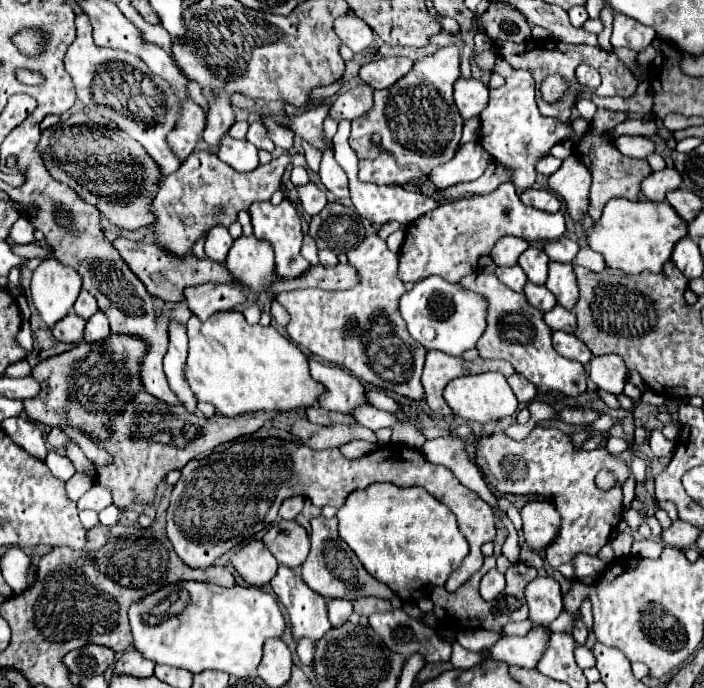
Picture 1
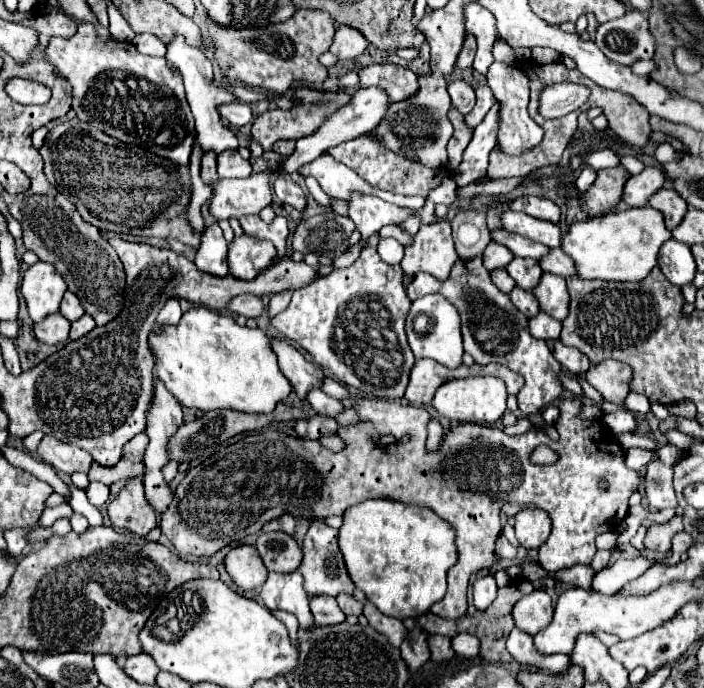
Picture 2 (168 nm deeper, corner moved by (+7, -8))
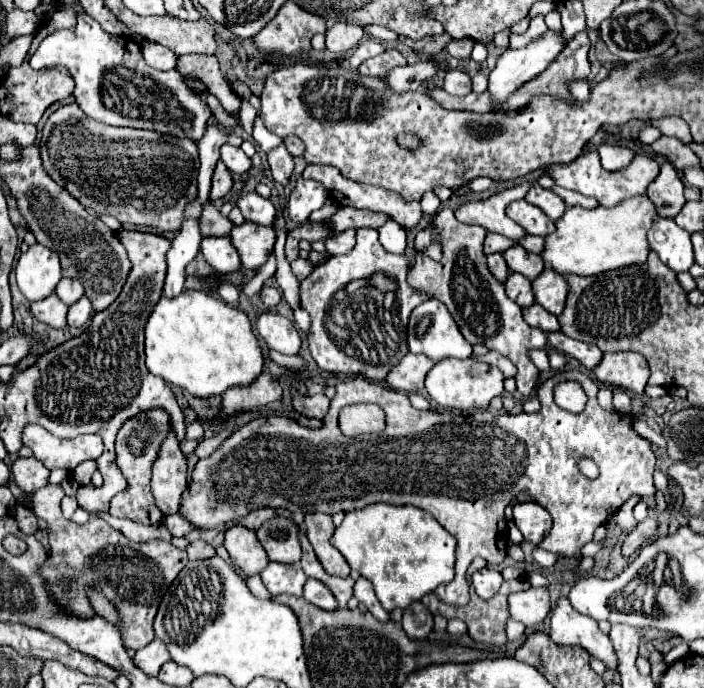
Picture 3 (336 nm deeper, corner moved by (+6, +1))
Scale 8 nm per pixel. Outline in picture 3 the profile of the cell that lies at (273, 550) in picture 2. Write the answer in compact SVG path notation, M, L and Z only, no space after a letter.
M272 518L264 522L256 534L270 560L288 564L288 560L294 558L290 562L300 562L302 550L298 542L298 526L290 518Z

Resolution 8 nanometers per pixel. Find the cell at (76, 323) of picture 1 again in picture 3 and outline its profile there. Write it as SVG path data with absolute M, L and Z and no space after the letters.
M52 294L50 298L44 298L42 302L34 302L30 312L34 314L34 318L38 318L40 322L44 322L52 328L64 328L66 326L68 306L62 304L56 294Z

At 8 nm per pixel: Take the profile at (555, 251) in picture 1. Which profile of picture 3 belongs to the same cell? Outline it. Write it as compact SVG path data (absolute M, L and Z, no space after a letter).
M524 182L522 186L508 188L486 200L466 202L454 214L462 224L478 224L478 226L486 228L488 232L502 234L518 244L522 238L526 238L526 230L522 230L522 226L518 226L514 220L510 220L504 210L514 200L522 200L526 196L528 188L530 188L530 184Z

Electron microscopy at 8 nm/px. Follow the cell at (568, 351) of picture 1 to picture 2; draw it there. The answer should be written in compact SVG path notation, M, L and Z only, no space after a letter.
M547 341L547 347L551 349L553 357L561 363L561 367L565 367L571 373L581 373L585 375L587 369L591 367L591 361L587 359L587 355L583 355L581 351L563 345L561 341Z

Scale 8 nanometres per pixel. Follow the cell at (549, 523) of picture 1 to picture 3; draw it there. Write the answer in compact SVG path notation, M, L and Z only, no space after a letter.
M520 502L514 506L514 524L524 534L524 540L540 544L552 528L552 518L538 502Z

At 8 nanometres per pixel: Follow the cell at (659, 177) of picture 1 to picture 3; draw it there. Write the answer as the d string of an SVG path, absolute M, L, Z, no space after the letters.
M584 152L578 160L570 162L568 166L552 166L550 170L550 176L554 178L554 182L562 188L568 188L568 190L576 190L584 196L592 196L598 200L600 206L606 206L606 208L612 208L616 204L620 204L622 200L628 200L632 196L640 196L646 192L648 184L658 176L660 172L660 162L648 154L636 154L634 160L618 170L618 172L606 172L602 166L600 166L600 158L598 158L598 152Z

